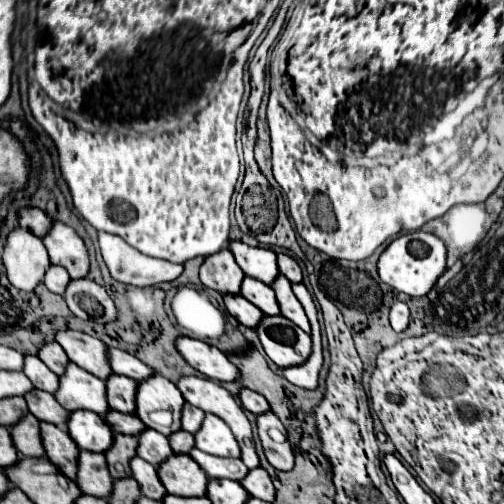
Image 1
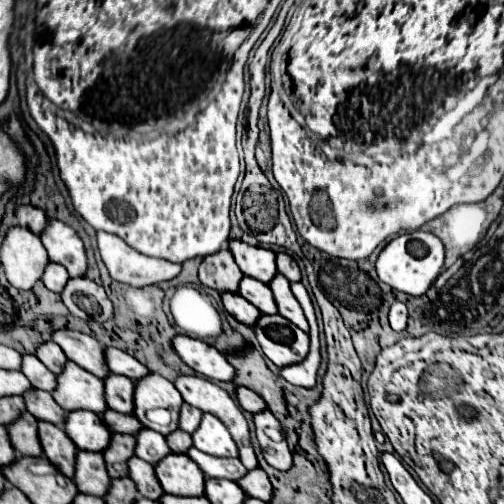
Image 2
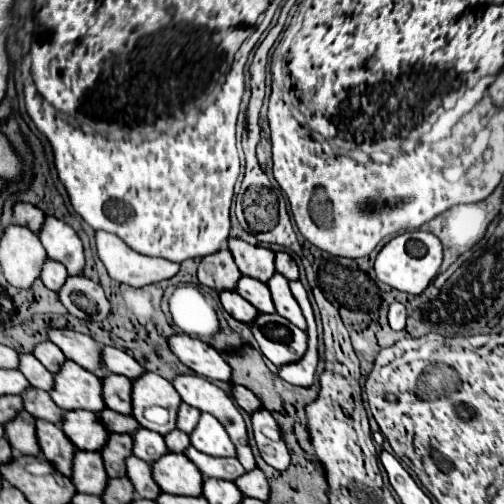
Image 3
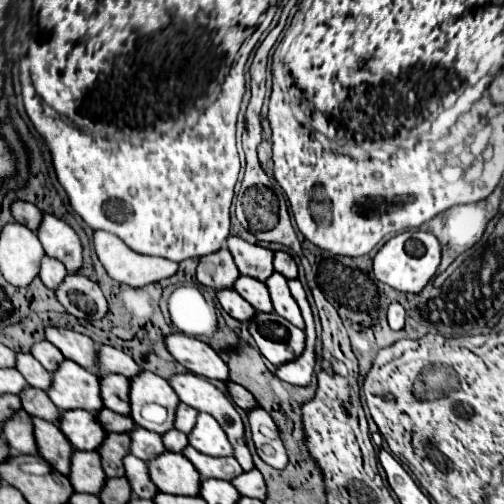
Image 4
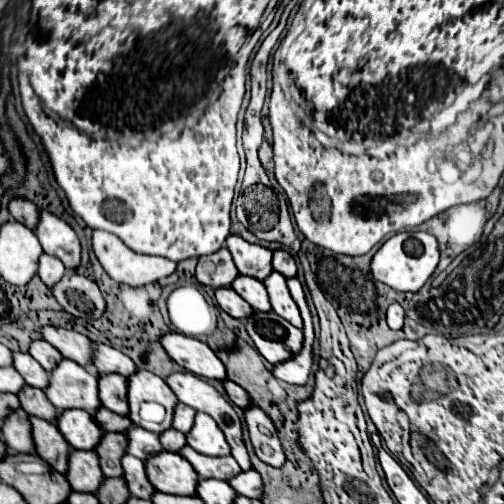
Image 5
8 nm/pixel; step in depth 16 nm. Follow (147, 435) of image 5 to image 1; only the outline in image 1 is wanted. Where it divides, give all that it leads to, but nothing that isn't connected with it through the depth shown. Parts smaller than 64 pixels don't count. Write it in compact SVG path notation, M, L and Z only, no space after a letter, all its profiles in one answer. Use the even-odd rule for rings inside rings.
M142 430L138 434L138 448L136 448L136 456L140 456L142 460L150 462L150 464L158 464L160 460L172 456L172 448L168 446L168 438L162 436L156 430Z

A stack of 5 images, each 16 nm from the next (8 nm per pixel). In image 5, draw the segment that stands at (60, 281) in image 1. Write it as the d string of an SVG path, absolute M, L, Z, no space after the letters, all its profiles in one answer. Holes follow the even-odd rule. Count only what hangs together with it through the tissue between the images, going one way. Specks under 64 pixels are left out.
M46 252L40 256L38 274L40 274L40 278L46 286L56 284L56 280L60 280L60 276L64 276L64 272L66 272L66 266L62 264L60 258L56 258L52 254L46 254Z

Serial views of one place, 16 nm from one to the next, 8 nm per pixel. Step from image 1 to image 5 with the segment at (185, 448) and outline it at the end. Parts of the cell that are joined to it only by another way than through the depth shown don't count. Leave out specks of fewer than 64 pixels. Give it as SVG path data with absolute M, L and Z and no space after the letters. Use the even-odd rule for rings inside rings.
M168 428L168 430L160 432L160 434L158 434L158 438L160 438L162 448L164 448L164 450L168 450L168 452L178 452L178 450L186 444L184 434L182 434L182 432L176 432L174 428Z

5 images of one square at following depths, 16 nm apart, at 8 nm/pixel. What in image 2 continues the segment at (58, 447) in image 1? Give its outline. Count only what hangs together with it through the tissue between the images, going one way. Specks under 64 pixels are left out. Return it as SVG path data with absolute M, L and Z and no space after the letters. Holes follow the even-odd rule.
M38 420L38 438L42 444L44 456L58 468L58 472L72 478L74 456L76 456L78 448L72 444L72 440L68 440L66 432L62 428L58 428L56 424Z

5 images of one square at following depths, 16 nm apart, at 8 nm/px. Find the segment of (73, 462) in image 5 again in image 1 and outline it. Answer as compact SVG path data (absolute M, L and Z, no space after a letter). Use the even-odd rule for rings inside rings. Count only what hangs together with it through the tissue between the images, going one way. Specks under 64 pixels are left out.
M82 450L78 454L78 472L74 482L84 494L92 494L98 498L108 496L108 488L112 488L112 476L108 474L104 456L100 452Z

